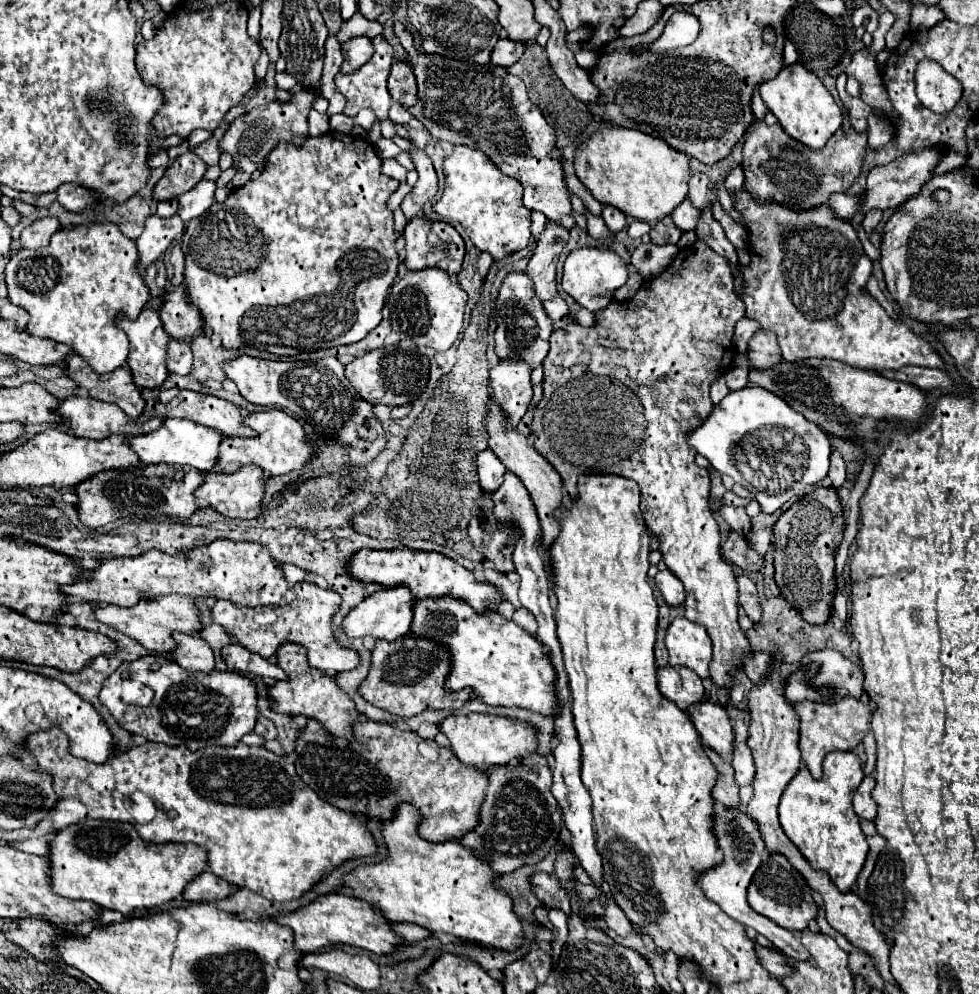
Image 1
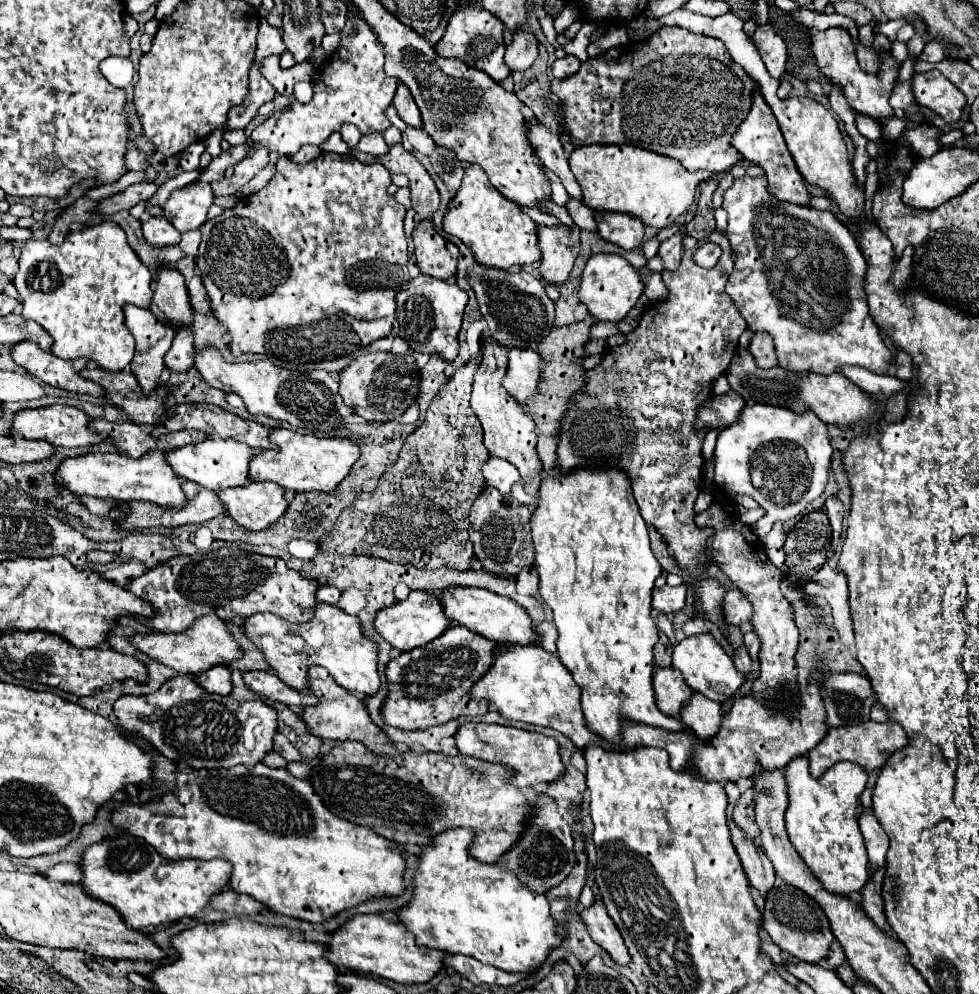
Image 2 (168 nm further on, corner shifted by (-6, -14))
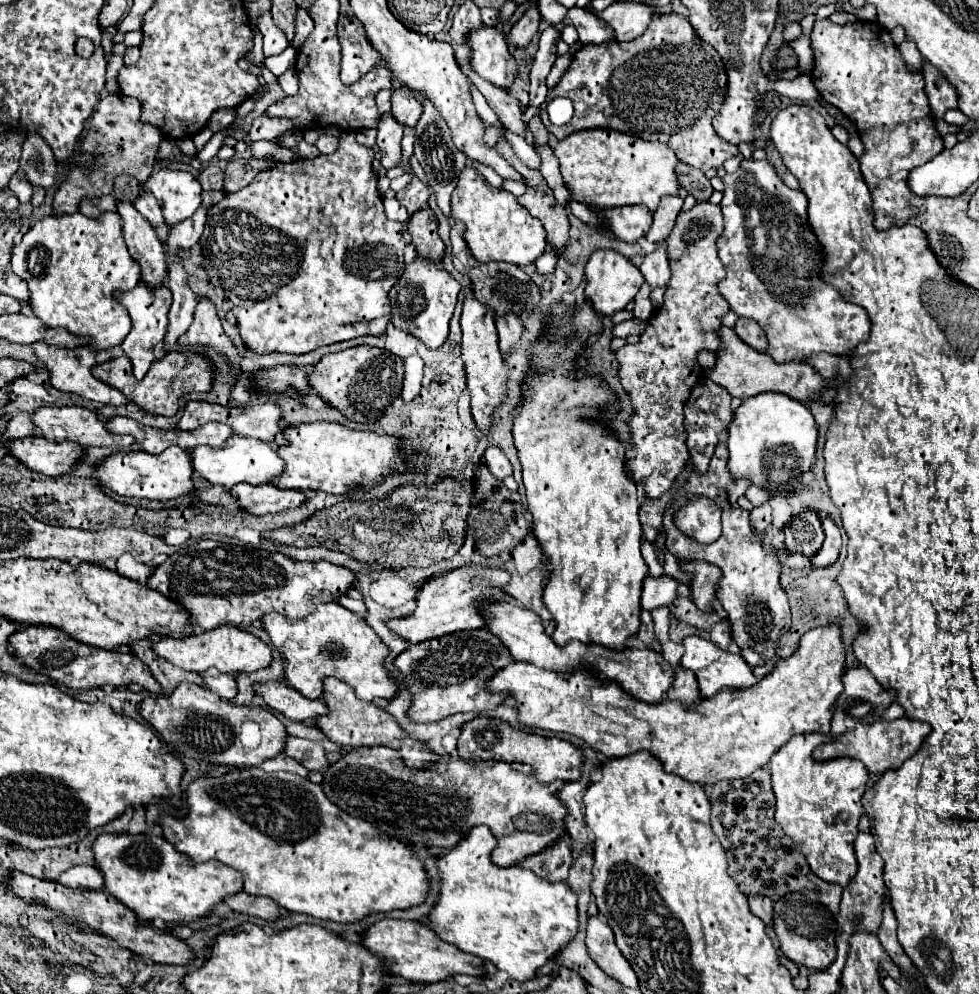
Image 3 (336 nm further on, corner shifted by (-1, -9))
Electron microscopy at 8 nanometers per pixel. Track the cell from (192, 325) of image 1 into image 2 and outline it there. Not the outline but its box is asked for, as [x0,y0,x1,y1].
[151,265,193,327]

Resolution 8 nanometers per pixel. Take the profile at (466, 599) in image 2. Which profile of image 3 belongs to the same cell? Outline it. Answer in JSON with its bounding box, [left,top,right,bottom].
[480,600,674,704]

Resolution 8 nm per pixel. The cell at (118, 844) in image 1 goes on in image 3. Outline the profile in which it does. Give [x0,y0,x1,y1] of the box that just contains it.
[92,834,242,922]

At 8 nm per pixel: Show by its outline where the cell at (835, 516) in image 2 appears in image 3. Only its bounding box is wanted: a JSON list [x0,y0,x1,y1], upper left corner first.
[812,516,842,568]

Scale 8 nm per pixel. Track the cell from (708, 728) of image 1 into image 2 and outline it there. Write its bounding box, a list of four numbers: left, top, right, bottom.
[681,691,721,739]

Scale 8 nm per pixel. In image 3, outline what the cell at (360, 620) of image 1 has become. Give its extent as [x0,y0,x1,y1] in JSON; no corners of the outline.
[386,566,510,644]

